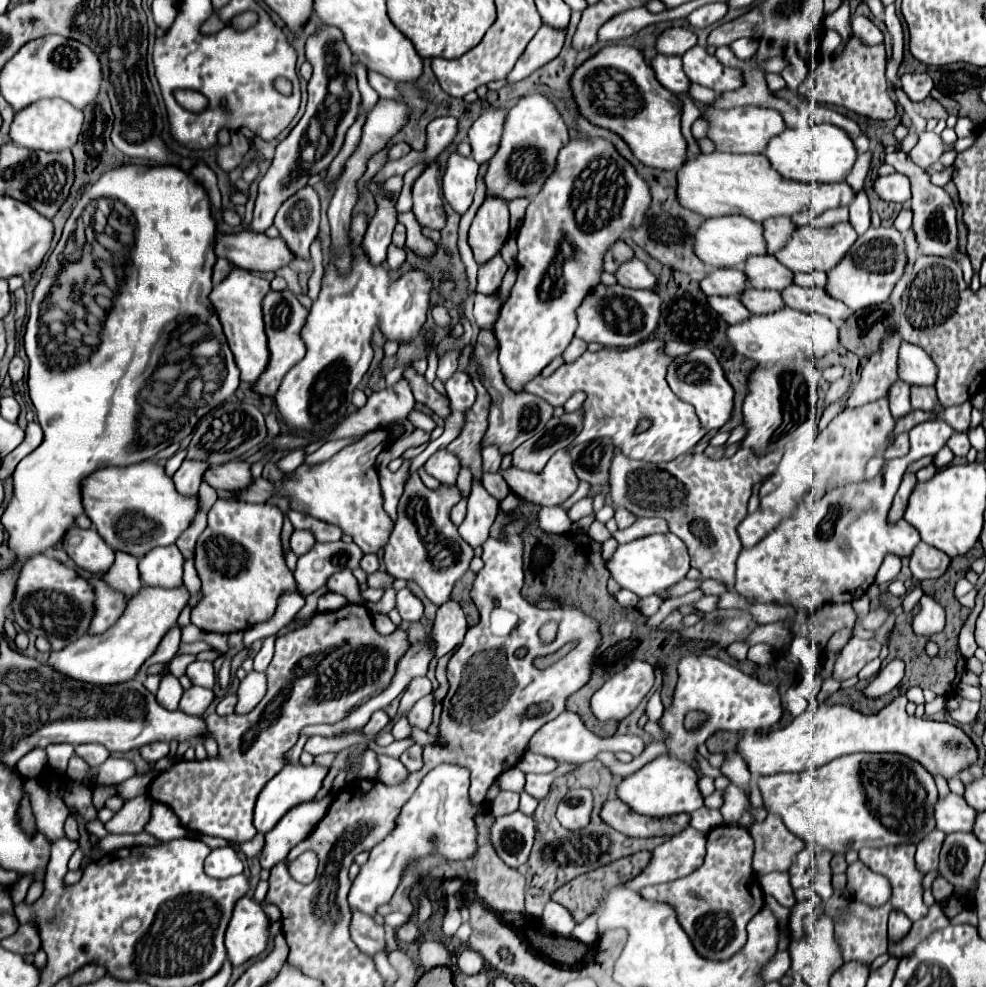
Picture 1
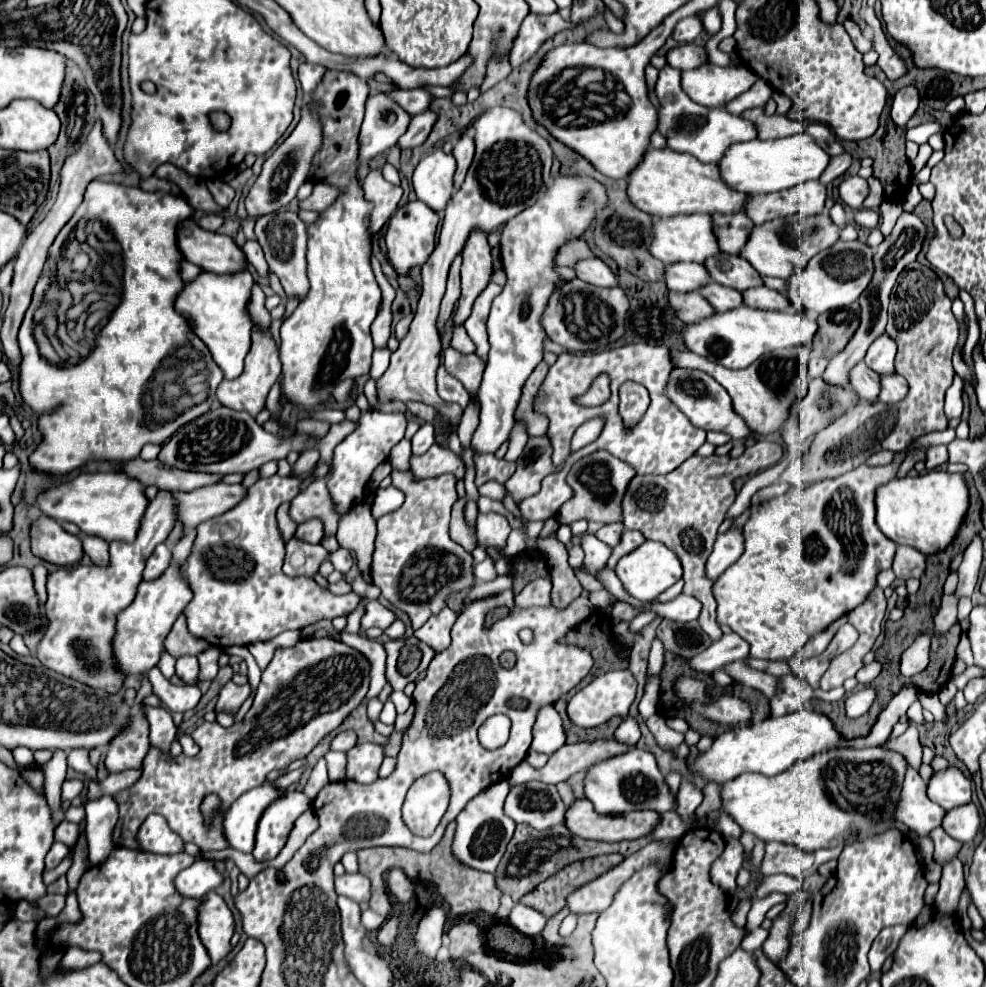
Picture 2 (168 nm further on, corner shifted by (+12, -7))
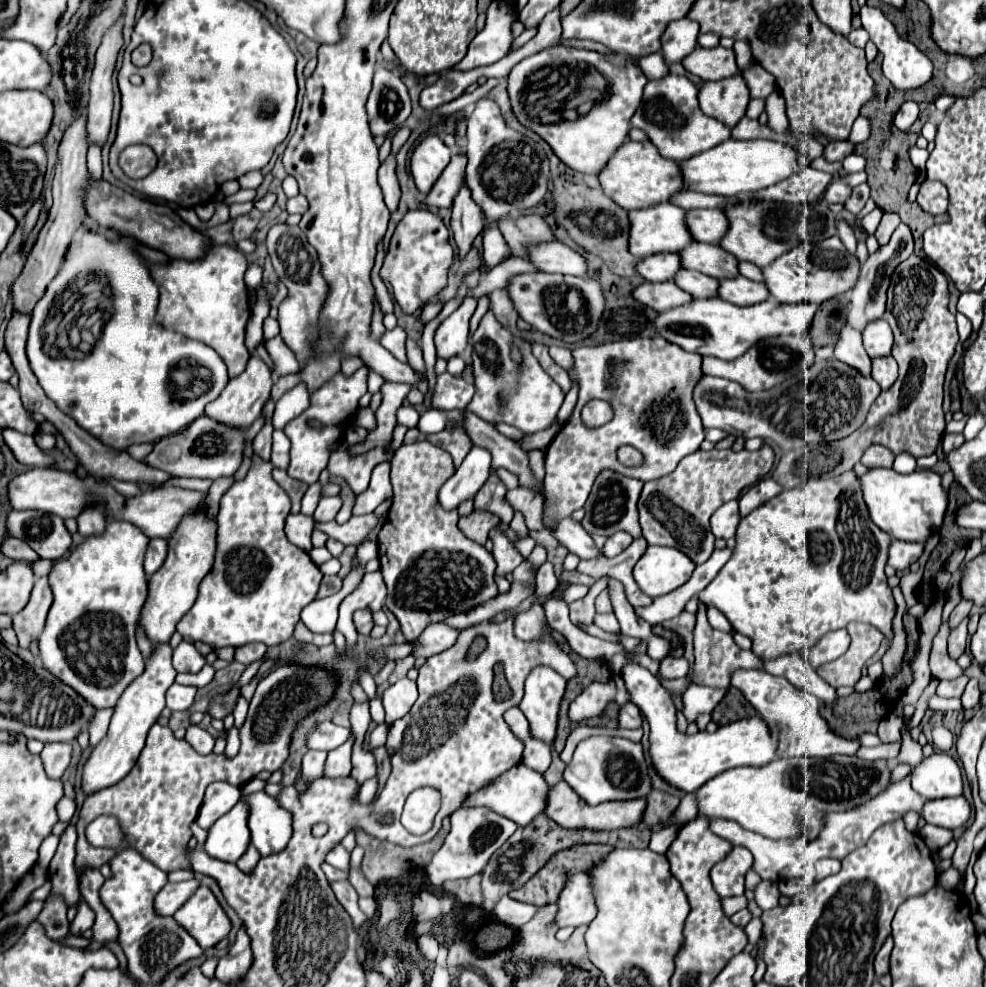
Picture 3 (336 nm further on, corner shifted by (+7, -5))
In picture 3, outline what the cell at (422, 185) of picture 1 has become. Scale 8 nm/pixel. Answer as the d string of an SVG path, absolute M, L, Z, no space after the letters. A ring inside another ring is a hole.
M429 208L409 210L389 242L389 252L385 256L381 278L391 284L393 298L407 314L415 314L431 296L435 296L447 284L447 270L453 260L453 248L449 244L449 230L443 218Z

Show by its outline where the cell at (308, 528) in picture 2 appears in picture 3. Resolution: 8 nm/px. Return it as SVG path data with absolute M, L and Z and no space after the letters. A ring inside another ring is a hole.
M325 496L325 498L319 502L313 518L315 518L315 522L319 522L319 524L331 522L331 520L335 520L335 514L339 512L339 508L341 508L341 498L339 498L339 496Z

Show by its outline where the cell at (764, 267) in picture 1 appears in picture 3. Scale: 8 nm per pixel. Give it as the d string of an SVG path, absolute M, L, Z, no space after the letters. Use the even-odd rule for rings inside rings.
M695 242L693 246L689 246L689 250L685 250L685 254L679 254L679 256L685 262L685 268L703 272L703 274L719 278L719 280L729 280L729 278L741 276L739 260L733 254L725 252L721 246Z

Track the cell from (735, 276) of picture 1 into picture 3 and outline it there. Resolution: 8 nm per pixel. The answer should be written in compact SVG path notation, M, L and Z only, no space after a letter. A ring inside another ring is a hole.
M653 254L653 258L643 258L641 266L637 266L637 272L649 282L671 282L679 270L683 266L677 254Z

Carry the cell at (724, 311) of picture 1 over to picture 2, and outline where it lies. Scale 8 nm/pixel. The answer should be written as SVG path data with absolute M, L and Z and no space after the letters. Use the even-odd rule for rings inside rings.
M680 292L680 294L668 294L668 304L672 310L676 310L676 316L684 322L696 322L700 318L710 316L714 310L712 306L700 296L700 292Z

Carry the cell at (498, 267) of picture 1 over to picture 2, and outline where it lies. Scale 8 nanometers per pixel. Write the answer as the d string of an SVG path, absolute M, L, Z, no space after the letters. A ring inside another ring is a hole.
M490 282L486 286L486 290L476 298L474 308L470 318L464 322L464 328L468 332L468 336L472 338L474 346L476 346L476 354L486 362L488 358L488 334L486 334L486 320L488 320L488 310L492 306L492 300L502 292L502 288L494 282Z

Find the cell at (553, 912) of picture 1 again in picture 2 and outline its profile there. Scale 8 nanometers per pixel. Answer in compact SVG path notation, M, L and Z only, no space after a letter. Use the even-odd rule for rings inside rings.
M518 904L518 906L514 906L512 912L508 914L508 922L510 922L518 932L522 932L522 934L534 938L534 936L538 936L538 934L542 932L542 928L544 928L544 924L546 924L546 916L540 914L540 912L536 912L536 910L532 910L532 908L528 908L528 906Z

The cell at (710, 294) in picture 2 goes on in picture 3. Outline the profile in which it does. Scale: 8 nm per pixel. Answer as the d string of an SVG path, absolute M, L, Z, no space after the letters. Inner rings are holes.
M681 270L681 274L675 278L675 284L689 292L693 298L715 298L719 296L719 282L717 278L711 278L707 274L695 272L695 270Z

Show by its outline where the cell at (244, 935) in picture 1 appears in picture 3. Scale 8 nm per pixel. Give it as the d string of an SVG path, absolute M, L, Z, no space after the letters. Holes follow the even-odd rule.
M201 886L173 916L203 950L215 948L231 932L231 920L207 886Z

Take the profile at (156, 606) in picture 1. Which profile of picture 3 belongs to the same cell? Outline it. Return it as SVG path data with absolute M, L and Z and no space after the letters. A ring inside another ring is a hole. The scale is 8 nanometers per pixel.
M205 512L185 518L185 522L181 522L173 538L169 540L169 554L165 564L149 578L149 594L139 614L137 628L145 632L145 636L153 646L167 644L175 634L175 626L181 620L181 616L195 604L199 582L213 566L213 554L215 554L215 522L207 520Z

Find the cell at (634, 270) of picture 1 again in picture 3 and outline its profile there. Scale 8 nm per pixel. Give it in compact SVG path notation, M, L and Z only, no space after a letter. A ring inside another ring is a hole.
M549 242L541 246L529 248L531 262L543 272L557 272L557 274L571 274L571 276L587 276L589 266L585 256L571 250L561 242Z

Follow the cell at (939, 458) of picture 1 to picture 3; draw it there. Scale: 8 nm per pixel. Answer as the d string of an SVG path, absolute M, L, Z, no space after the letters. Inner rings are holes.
M947 434L941 442L941 450L943 450L943 454L949 454L951 450L959 448L963 442L965 442L965 438L961 434Z

